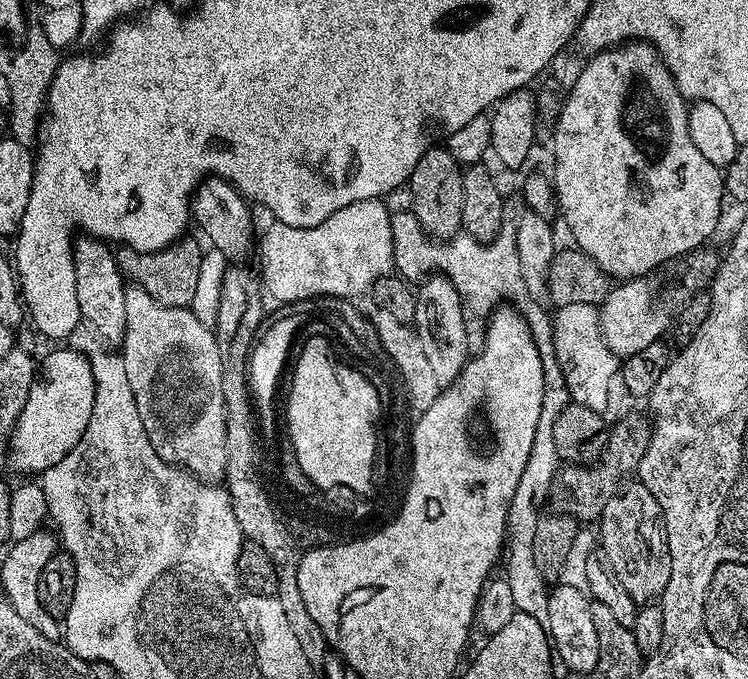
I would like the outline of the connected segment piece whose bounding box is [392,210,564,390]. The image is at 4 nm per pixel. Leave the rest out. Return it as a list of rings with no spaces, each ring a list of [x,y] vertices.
[[[393,211],[394,268],[402,279],[406,281],[411,281],[413,279],[412,276],[420,276],[419,278],[427,278],[433,274],[445,276],[454,286],[454,290],[458,290],[461,300],[471,311],[473,308],[476,312],[488,314],[507,302],[522,314],[522,318],[534,338],[534,346],[538,346],[538,358],[542,358],[542,374],[544,375],[545,385],[549,389],[558,388],[560,390],[564,388],[564,375],[562,374],[562,366],[558,366],[558,358],[554,354],[552,316],[550,312],[547,312],[549,309],[545,305],[532,301],[530,294],[527,293],[526,283],[522,280],[521,267],[518,262],[518,246],[515,240],[516,225],[517,221],[515,219],[505,218],[495,238],[487,242],[467,234],[457,234],[451,240],[435,240],[433,236],[426,234],[426,230],[422,230],[420,224],[414,222],[411,211]]]

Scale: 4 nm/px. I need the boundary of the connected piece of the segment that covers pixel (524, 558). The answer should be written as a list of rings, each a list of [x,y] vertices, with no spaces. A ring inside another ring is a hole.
[[[542,426],[536,431],[530,458],[526,462],[526,468],[522,470],[522,476],[508,507],[508,530],[506,551],[502,556],[502,566],[504,564],[502,576],[510,582],[510,591],[516,610],[522,614],[530,614],[530,618],[536,619],[538,626],[544,629],[550,626],[550,606],[548,605],[550,588],[542,578],[542,574],[538,574],[538,566],[534,566],[534,530],[538,530],[538,522],[542,515],[541,509],[539,510],[540,500],[546,499],[547,496],[549,498],[557,473],[558,457],[552,441],[552,429]]]

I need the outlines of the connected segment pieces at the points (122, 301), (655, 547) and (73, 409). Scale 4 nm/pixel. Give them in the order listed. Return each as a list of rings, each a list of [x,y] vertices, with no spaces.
[[[80,234],[75,237],[72,245],[72,257],[81,321],[91,324],[105,344],[119,345],[126,330],[126,277],[116,264],[116,252],[105,241],[95,236]]]
[[[629,483],[627,487],[619,491],[610,502],[606,503],[605,509],[602,510],[598,525],[598,544],[608,560],[612,572],[622,582],[626,594],[634,598],[638,606],[650,604],[659,601],[666,590],[666,582],[670,582],[670,554],[668,553],[668,543],[664,537],[664,526],[660,519],[660,507],[650,494],[647,483],[640,484]]]
[[[71,346],[53,348],[56,349],[44,361],[39,361],[30,394],[26,394],[26,406],[22,406],[6,445],[9,462],[20,472],[43,474],[50,470],[78,446],[86,426],[90,426],[96,389],[94,370],[83,352]]]

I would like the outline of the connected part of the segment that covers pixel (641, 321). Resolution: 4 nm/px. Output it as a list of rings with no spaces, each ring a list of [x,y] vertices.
[[[701,246],[695,252],[687,252],[682,262],[673,263],[649,276],[637,276],[635,280],[617,283],[598,306],[600,329],[606,346],[610,346],[617,358],[627,358],[661,339],[665,335],[663,332],[667,333],[673,327],[673,319],[680,308],[693,295],[711,285],[720,269],[721,259],[721,253],[716,253],[712,246]]]

